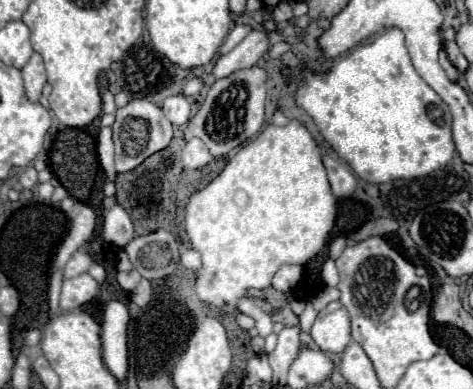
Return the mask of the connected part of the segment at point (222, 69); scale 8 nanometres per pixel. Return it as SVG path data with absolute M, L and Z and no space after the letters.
M251 31L231 53L217 59L213 67L215 79L231 75L241 67L253 67L263 53L269 49L269 33L267 31Z

